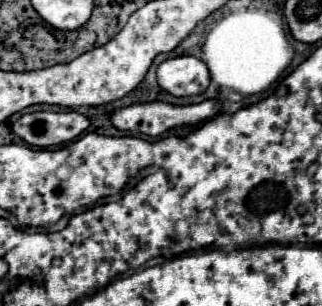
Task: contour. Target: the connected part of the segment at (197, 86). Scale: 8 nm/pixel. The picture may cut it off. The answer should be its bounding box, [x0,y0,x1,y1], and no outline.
[156,56,210,96]

